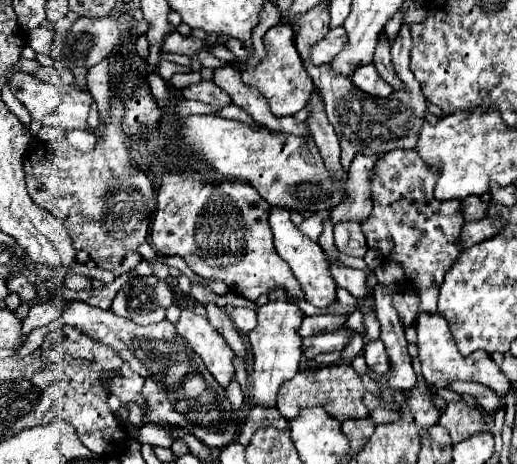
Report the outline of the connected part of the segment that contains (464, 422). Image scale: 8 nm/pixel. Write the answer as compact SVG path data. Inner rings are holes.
M449 403L443 411L441 411L441 417L439 417L439 425L445 427L451 435L451 441L453 445L457 441L463 441L467 437L471 437L473 433L479 433L479 431L489 431L483 415L475 409L475 407L469 407L467 403Z

